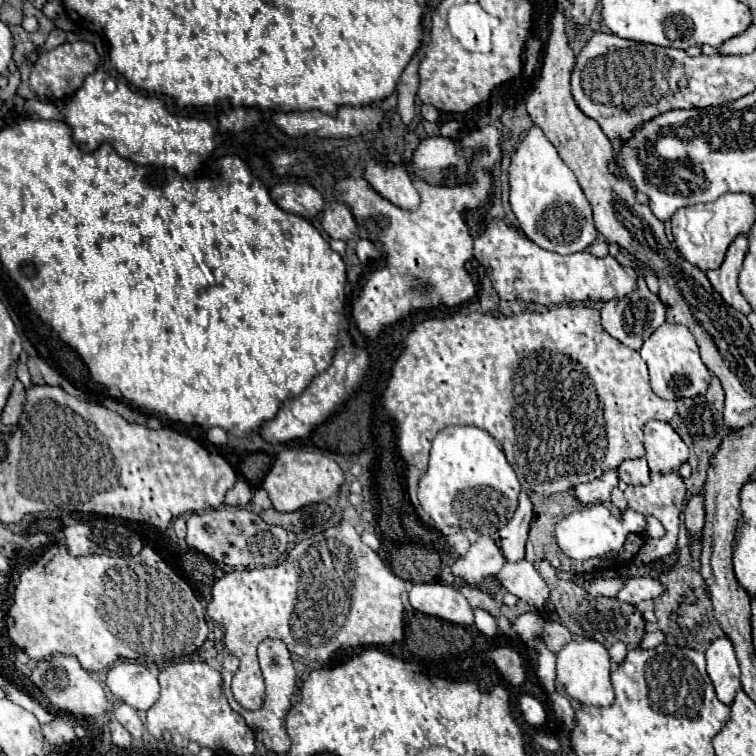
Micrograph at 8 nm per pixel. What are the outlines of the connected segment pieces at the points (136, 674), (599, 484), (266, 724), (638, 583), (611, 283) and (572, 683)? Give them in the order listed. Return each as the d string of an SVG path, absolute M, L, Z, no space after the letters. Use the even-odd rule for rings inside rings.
M133 662L113 664L105 684L113 692L113 696L129 702L139 712L147 712L159 698L157 678L141 664Z
M609 470L605 472L601 478L587 482L587 484L577 484L573 488L575 496L583 502L583 504L595 504L595 502L605 502L611 496L611 490L617 486L617 472Z
M263 640L259 644L259 666L261 666L261 672L263 672L263 678L265 678L265 702L259 710L247 710L243 708L231 694L231 678L233 678L233 670L239 668L239 658L229 654L225 660L223 660L223 668L221 668L221 676L223 676L223 690L229 698L229 704L235 712L239 712L245 722L249 724L249 728L255 730L255 736L259 742L265 744L267 750L273 750L275 754L287 754L289 748L291 748L291 738L285 730L285 716L287 716L287 710L291 706L291 694L293 694L293 688L295 688L295 668L293 668L293 662L291 662L291 656L289 656L289 650L287 646L281 642L281 640Z
M631 578L625 580L623 588L617 592L617 600L645 600L645 596L659 596L663 586L653 578Z
M487 220L485 232L475 240L475 258L491 270L491 284L497 296L505 302L521 300L541 306L553 306L561 302L609 302L621 300L625 294L637 290L637 272L631 266L619 264L613 256L595 258L589 252L577 254L553 254L541 250L529 242L517 228L503 220Z
M575 638L557 652L557 682L565 688L567 696L575 698L581 704L591 704L591 706L613 704L609 668L611 668L611 658L607 654L607 648L591 638Z

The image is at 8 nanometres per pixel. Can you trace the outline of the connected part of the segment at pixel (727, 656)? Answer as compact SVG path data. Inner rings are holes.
M717 638L705 652L707 656L707 674L713 680L717 698L725 704L731 704L735 692L739 690L739 664L735 650L729 638Z

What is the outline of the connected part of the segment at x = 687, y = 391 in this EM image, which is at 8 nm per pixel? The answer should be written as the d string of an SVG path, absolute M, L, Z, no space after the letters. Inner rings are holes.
M665 322L659 326L641 346L639 350L641 358L649 366L651 376L651 388L657 396L665 400L677 400L677 398L695 398L709 390L713 374L699 358L699 346L695 336L689 332L687 326L681 324L669 324Z

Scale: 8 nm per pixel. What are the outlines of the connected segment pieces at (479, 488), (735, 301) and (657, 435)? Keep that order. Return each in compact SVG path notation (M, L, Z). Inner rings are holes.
M445 426L433 440L429 468L419 480L419 502L437 522L493 536L513 518L519 480L497 440L477 426Z
M739 234L735 238L735 242L729 246L725 262L721 264L721 268L707 272L709 282L723 296L723 300L743 314L751 312L751 304L743 298L737 278L739 278L739 272L743 268L743 260L745 260L747 250L749 250L749 234Z
M649 420L643 426L643 444L649 468L657 472L677 472L679 466L689 458L685 442L667 422L661 420Z

